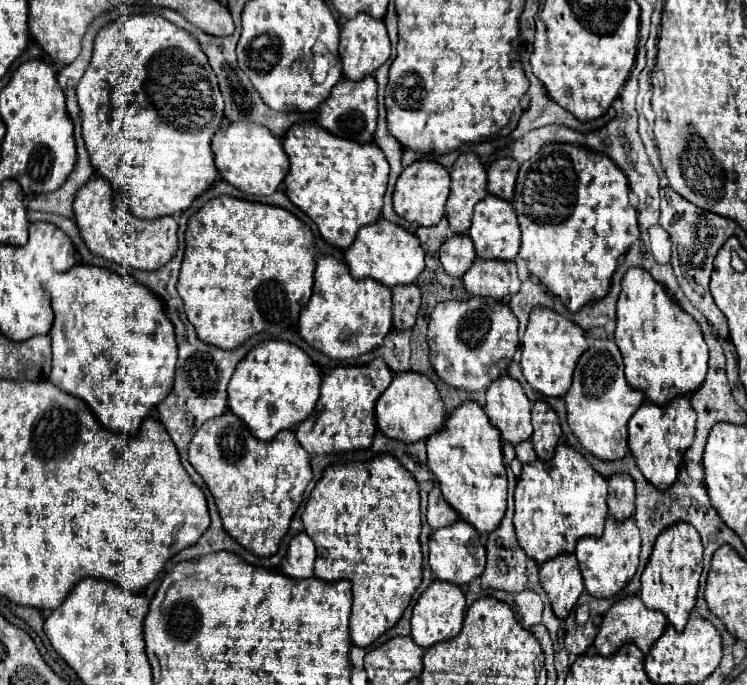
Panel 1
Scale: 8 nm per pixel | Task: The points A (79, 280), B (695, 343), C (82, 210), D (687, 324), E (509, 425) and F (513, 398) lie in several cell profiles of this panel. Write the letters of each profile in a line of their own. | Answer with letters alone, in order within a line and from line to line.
A
B D
C
E F

